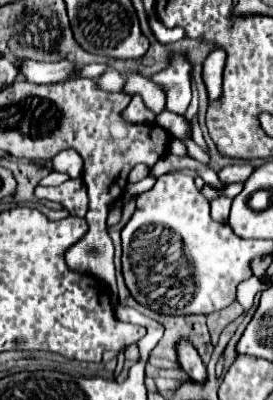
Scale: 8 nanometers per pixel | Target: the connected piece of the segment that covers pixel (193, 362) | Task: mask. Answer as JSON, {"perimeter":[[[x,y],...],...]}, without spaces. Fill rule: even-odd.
{"perimeter":[[[181,338],[181,340],[177,342],[177,358],[179,358],[181,368],[187,372],[187,376],[189,376],[191,380],[195,380],[195,382],[199,382],[199,384],[205,382],[207,370],[205,370],[205,366],[203,366],[201,356],[197,354],[195,346],[193,346],[187,338]]]}

